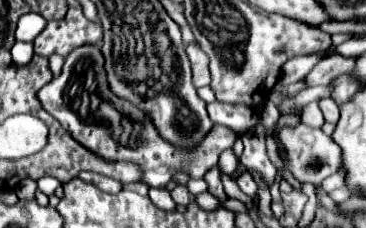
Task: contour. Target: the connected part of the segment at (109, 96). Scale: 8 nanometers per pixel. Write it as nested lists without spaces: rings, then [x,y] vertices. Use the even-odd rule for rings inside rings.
[[[86,44],[74,48],[66,58],[60,76],[52,78],[40,92],[38,100],[42,106],[70,130],[72,138],[82,142],[88,150],[94,150],[94,154],[110,160],[130,160],[138,162],[146,174],[142,182],[148,186],[164,188],[168,180],[182,172],[190,178],[202,178],[212,166],[218,164],[218,156],[224,148],[230,148],[236,140],[236,132],[226,126],[212,126],[210,132],[202,138],[202,142],[194,148],[180,148],[164,140],[154,126],[152,118],[132,104],[126,98],[116,96],[110,90],[106,70],[104,70],[104,56],[98,46]]]

